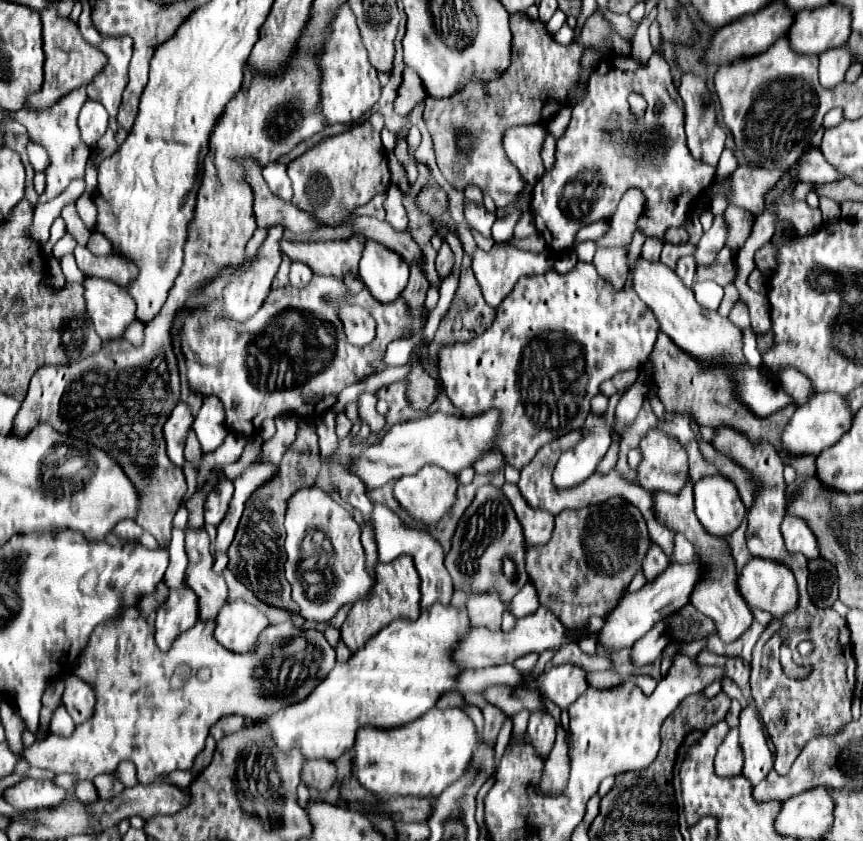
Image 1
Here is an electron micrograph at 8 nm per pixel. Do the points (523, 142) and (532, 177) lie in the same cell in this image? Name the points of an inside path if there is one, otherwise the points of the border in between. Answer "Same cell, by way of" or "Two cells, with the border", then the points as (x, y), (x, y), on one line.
Same cell, by way of (525, 155), (531, 173)

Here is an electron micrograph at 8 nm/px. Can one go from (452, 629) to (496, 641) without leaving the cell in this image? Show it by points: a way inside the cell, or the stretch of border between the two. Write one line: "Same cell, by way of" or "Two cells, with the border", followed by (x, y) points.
Two cells, with the border (461, 670), (453, 662), (452, 653), (455, 649), (455, 646), (457, 645), (457, 642), (466, 634), (466, 631), (469, 629), (470, 625)

